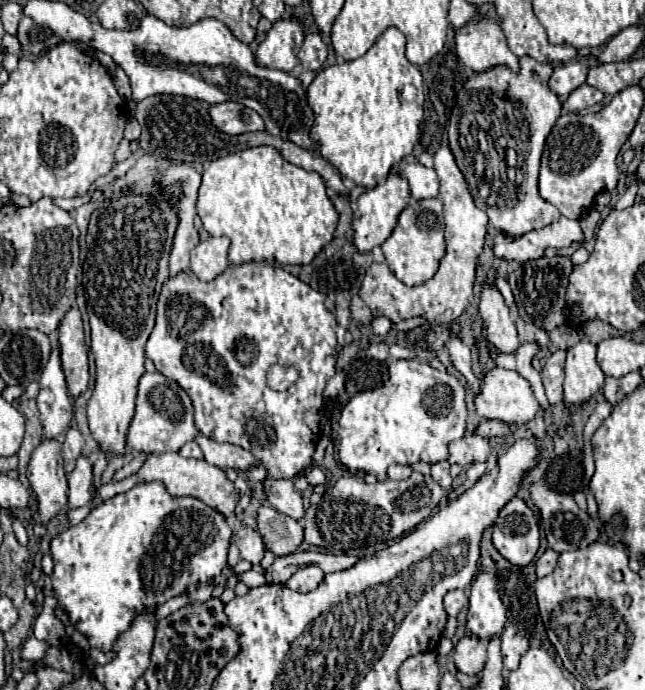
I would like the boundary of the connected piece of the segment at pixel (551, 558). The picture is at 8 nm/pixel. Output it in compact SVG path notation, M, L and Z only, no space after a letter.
M548 548L548 550L536 560L536 576L538 576L538 578L544 578L544 576L548 576L550 572L554 572L556 560L558 560L558 552Z

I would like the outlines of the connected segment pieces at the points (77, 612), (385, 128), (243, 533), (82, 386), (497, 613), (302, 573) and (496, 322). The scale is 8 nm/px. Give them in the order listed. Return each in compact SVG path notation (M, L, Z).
M140 482L134 488L130 488L128 492L124 492L124 494L116 494L114 498L104 500L80 524L70 526L68 530L64 530L62 534L58 534L50 542L50 554L54 558L54 572L50 576L50 580L52 580L52 592L54 592L54 598L56 598L58 606L68 614L70 624L74 624L78 628L78 632L82 632L88 638L90 646L98 648L102 652L108 652L114 646L114 642L118 640L118 634L124 634L130 628L130 622L138 616L138 610L146 610L146 606L158 608L160 604L168 602L170 598L180 596L190 586L210 582L214 576L218 576L222 572L222 568L228 564L226 562L226 554L228 554L230 538L232 538L232 530L226 524L226 518L218 510L206 506L204 502L200 502L196 498L176 498L176 496L170 496L166 492L166 486L162 482Z
M388 28L364 56L320 70L306 90L314 112L310 138L344 178L362 188L382 184L390 168L412 154L420 136L424 81L418 66L406 60L404 46L404 34Z
M242 526L236 532L234 542L240 548L240 556L244 560L248 560L250 564L258 564L264 558L264 542L262 542L262 538L260 538L260 534L256 530Z
M76 306L70 308L70 312L60 322L58 346L68 392L72 396L80 396L88 388L90 374L88 374L88 348L84 342L82 318Z
M480 572L470 586L470 608L466 614L466 630L470 636L490 640L504 632L506 608L498 596L490 574Z
M306 566L302 570L298 570L288 582L286 586L296 590L296 592L310 592L314 590L324 578L324 572L318 566Z
M490 282L484 286L480 296L480 316L488 330L488 342L498 352L504 352L504 354L516 352L516 348L520 346L516 326L510 318L510 310L504 304L502 294L494 290Z

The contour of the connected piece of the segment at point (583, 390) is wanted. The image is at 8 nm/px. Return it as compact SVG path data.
M580 340L568 348L566 358L566 380L564 380L564 404L582 406L588 402L604 384L604 372L596 364L596 346Z

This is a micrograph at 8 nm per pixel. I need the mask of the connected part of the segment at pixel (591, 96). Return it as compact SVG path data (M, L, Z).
M582 84L580 88L576 88L568 94L568 98L562 102L562 106L570 112L578 112L578 110L584 110L602 100L604 100L604 94L600 90L588 86L588 84Z

